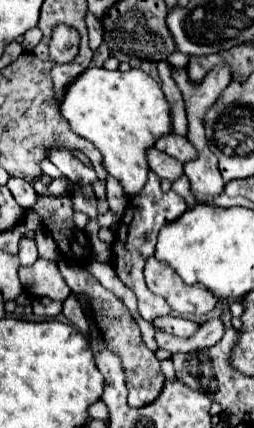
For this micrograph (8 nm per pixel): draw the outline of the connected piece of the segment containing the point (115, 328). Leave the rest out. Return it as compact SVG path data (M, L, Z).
M59 262L59 270L63 274L63 280L67 282L67 286L73 292L81 292L81 294L85 294L89 298L91 320L95 322L95 326L103 334L105 344L123 360L127 388L129 388L129 406L131 408L141 408L141 406L147 406L153 400L157 400L159 392L163 390L165 376L161 372L161 366L159 366L159 360L155 358L155 354L143 344L139 326L137 326L133 314L129 312L129 308L121 302L121 298L117 298L107 288L103 288L99 284L99 280L95 276L91 276L91 272L87 268L83 268L83 266L75 264L75 262Z

